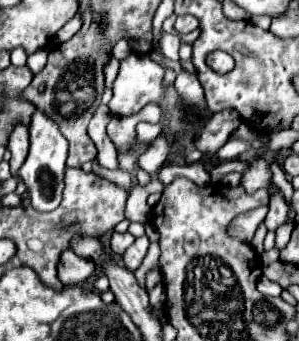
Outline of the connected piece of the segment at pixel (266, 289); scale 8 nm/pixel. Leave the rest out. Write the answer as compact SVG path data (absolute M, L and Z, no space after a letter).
M261 276L257 282L257 290L263 294L263 296L281 296L283 288L271 280L267 280L267 276Z

